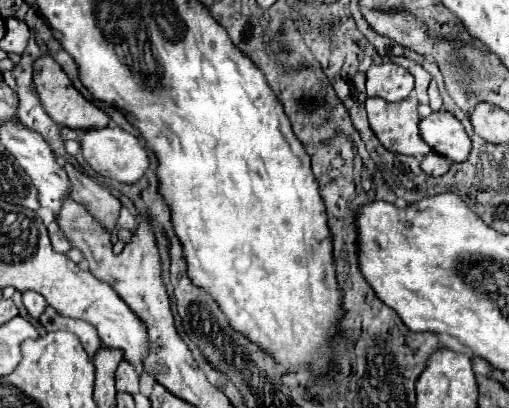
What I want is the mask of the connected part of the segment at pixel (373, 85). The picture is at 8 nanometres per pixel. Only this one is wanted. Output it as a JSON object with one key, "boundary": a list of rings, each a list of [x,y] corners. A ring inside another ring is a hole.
{"boundary":[[[376,64],[366,72],[368,96],[384,98],[386,102],[398,102],[410,96],[414,90],[412,74],[398,64]]]}

